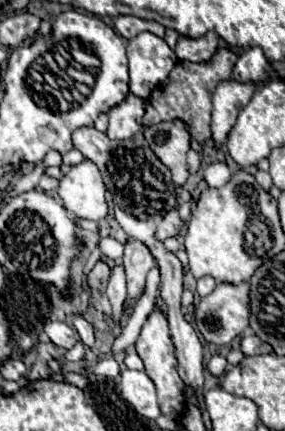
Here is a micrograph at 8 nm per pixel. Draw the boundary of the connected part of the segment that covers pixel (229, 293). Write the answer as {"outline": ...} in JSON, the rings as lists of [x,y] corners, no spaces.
{"outline":[[[218,283],[216,289],[200,297],[196,305],[196,327],[206,341],[228,345],[248,327],[248,283]]]}

